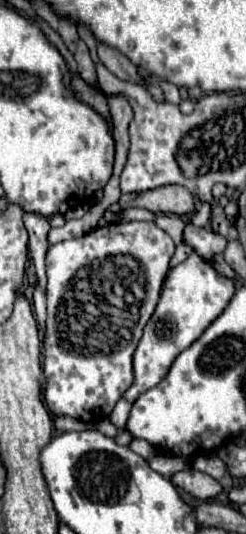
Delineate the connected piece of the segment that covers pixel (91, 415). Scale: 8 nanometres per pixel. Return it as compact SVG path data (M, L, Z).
M115 222L115 224L107 224L105 228L95 228L81 238L63 240L59 244L49 246L49 250L47 250L47 338L43 342L43 364L45 364L45 382L47 382L45 384L45 402L53 414L67 414L81 422L95 422L95 420L107 418L111 414L117 400L133 384L131 358L133 358L137 342L141 338L143 326L147 324L147 320L151 318L151 314L157 306L159 292L161 292L163 280L165 280L165 274L169 272L169 262L171 262L173 254L175 254L175 242L155 222Z

